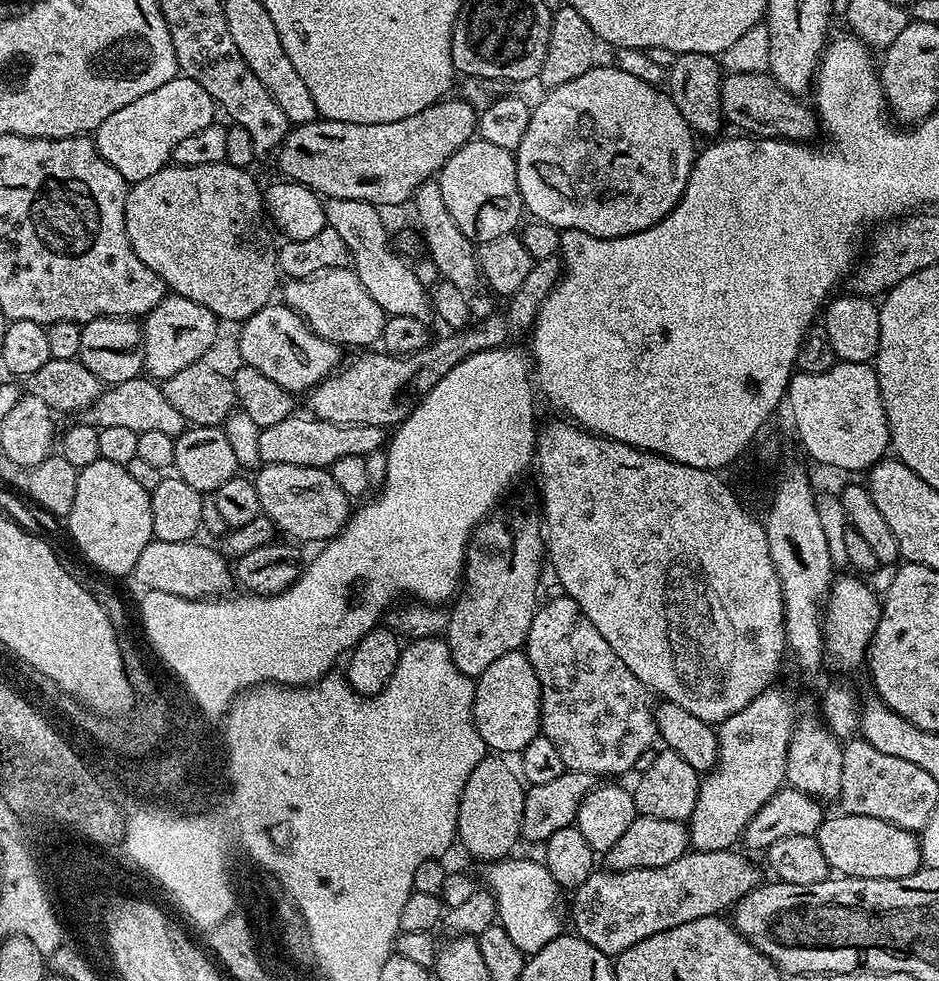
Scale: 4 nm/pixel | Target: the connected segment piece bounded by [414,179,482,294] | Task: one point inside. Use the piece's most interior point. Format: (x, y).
(456, 257)

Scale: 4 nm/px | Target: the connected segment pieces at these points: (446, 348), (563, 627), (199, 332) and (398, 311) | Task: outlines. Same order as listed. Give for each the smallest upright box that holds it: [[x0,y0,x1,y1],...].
[[307,314,512,430],[526,594,657,778],[142,295,218,382],[324,199,432,321]]

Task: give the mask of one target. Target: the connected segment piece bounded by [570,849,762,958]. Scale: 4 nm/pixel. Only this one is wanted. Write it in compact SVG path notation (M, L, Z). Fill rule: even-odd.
M729 849L713 852L689 850L682 858L670 862L670 866L625 872L594 870L586 882L571 893L570 924L576 927L573 928L575 935L615 958L654 934L682 926L682 922L727 913L761 883L759 870L736 850Z

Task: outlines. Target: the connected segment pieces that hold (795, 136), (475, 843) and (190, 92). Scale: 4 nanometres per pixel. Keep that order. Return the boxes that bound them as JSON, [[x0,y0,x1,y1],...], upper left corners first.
[[720,72,821,142],[456,754,525,862],[94,74,218,182]]

